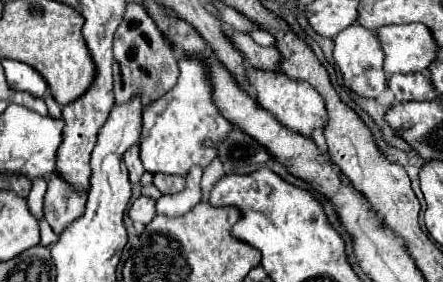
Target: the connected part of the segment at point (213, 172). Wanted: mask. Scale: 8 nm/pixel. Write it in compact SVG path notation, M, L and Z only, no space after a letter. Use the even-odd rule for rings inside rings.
M215 158L203 172L203 178L201 178L201 194L203 194L203 202L209 200L209 192L211 192L211 186L225 174L223 170L223 162L219 162L219 158Z

